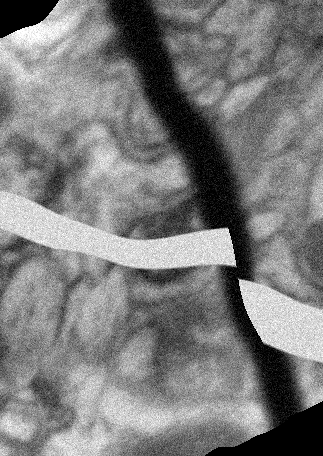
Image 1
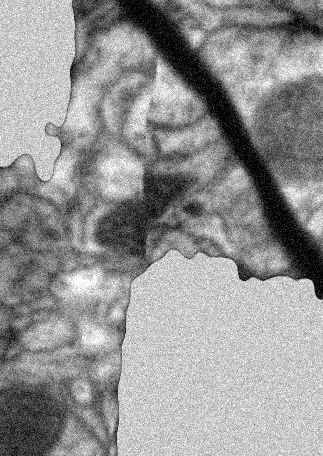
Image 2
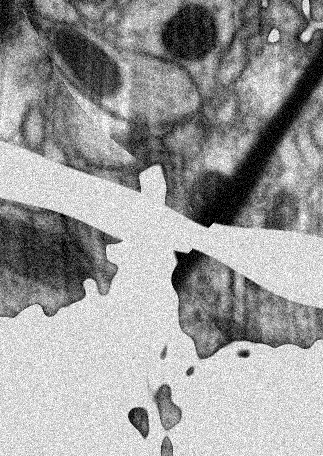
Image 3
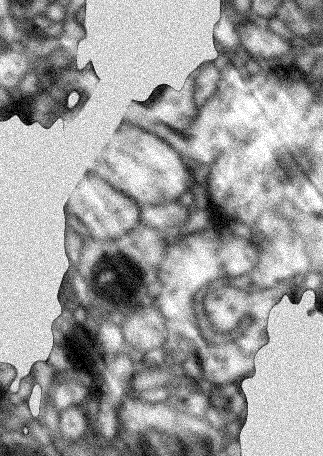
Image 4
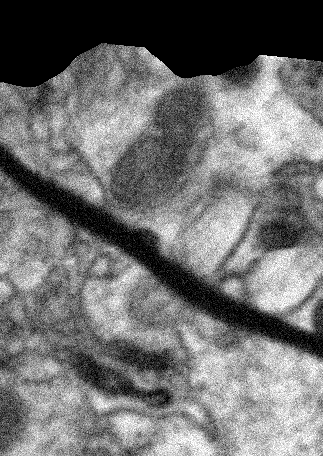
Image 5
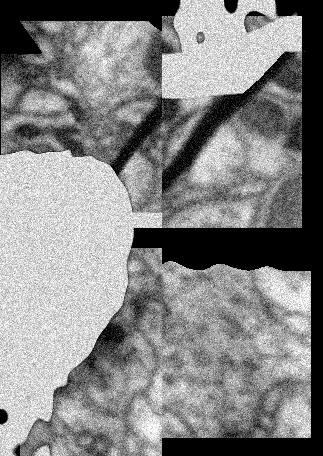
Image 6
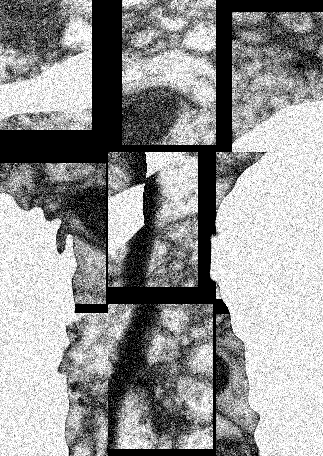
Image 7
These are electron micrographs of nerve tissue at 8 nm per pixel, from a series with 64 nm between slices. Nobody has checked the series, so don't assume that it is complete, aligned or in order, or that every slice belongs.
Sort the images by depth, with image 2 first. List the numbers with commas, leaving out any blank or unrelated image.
2, 1, 4, 5, 6, 7, 3

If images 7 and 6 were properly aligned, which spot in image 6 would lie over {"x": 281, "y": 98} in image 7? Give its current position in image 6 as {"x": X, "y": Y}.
{"x": 206, "y": 347}

